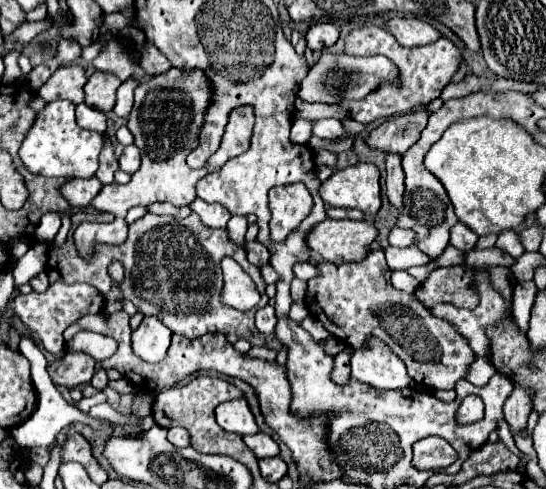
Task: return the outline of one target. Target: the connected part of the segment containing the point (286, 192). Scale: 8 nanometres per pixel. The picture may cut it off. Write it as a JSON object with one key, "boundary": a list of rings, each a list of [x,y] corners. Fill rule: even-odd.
{"boundary":[[[286,184],[270,190],[270,232],[274,242],[284,242],[312,210],[312,196],[304,184]]]}

